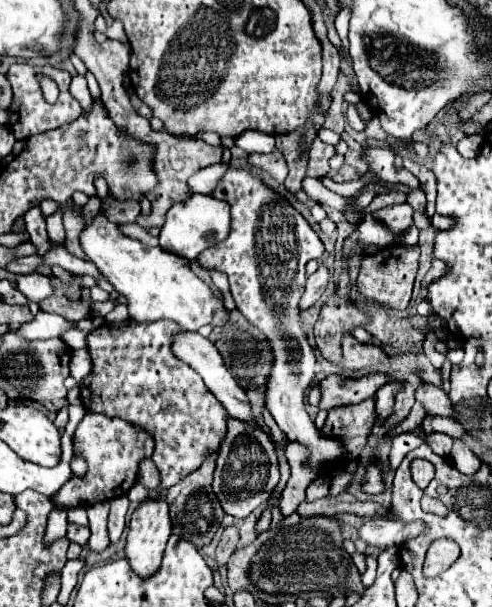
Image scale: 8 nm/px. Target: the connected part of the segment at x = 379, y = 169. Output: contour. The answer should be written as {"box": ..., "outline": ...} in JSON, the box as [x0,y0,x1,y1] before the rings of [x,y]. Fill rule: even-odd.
{"box":[365,147,419,187],"outline":[[[371,147],[369,151],[365,151],[365,155],[367,155],[369,169],[371,169],[375,175],[379,175],[383,181],[407,183],[407,185],[411,185],[411,187],[419,187],[419,181],[417,181],[417,177],[415,177],[411,171],[407,171],[407,169],[403,169],[401,173],[395,171],[395,165],[393,165],[395,155],[393,155],[391,149]]]}

